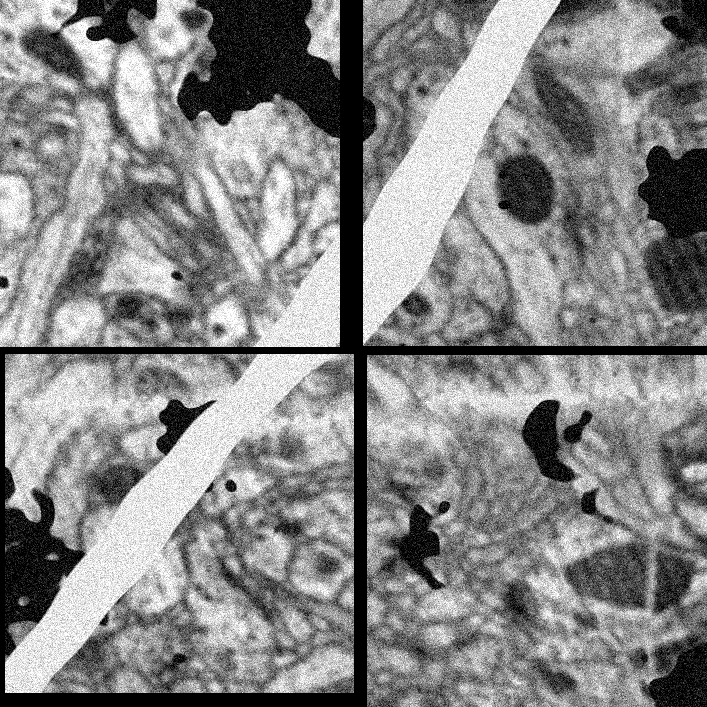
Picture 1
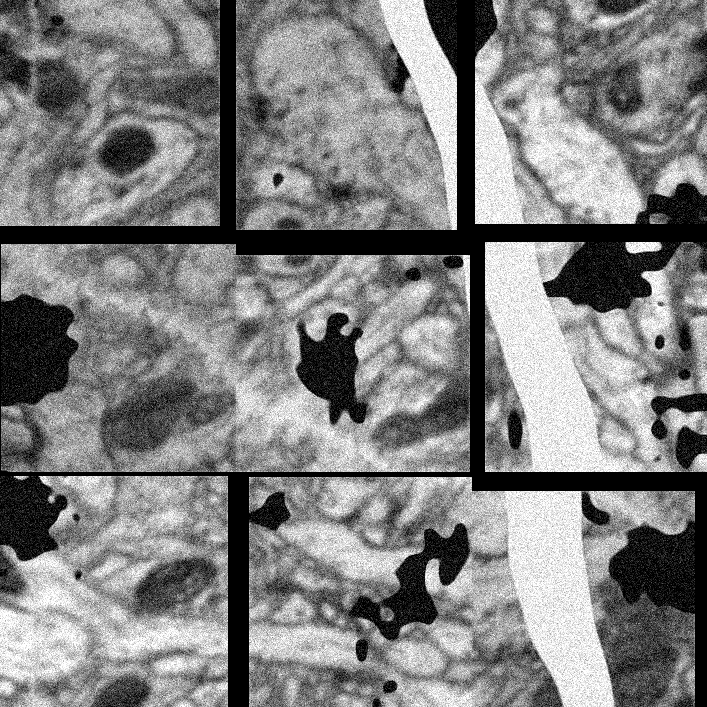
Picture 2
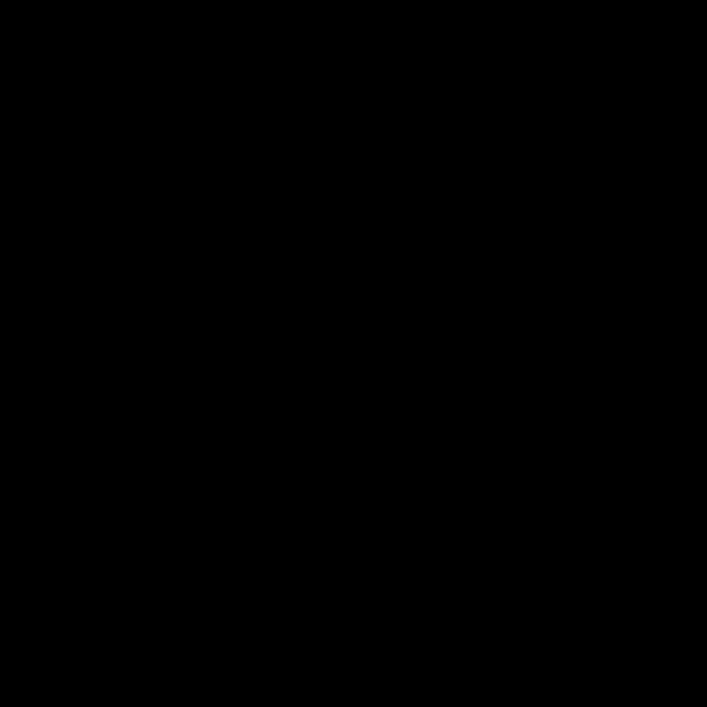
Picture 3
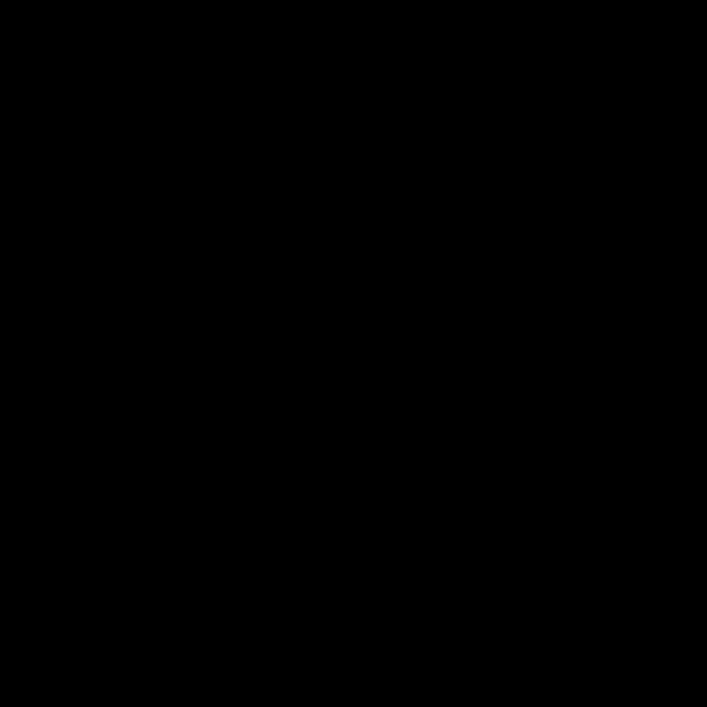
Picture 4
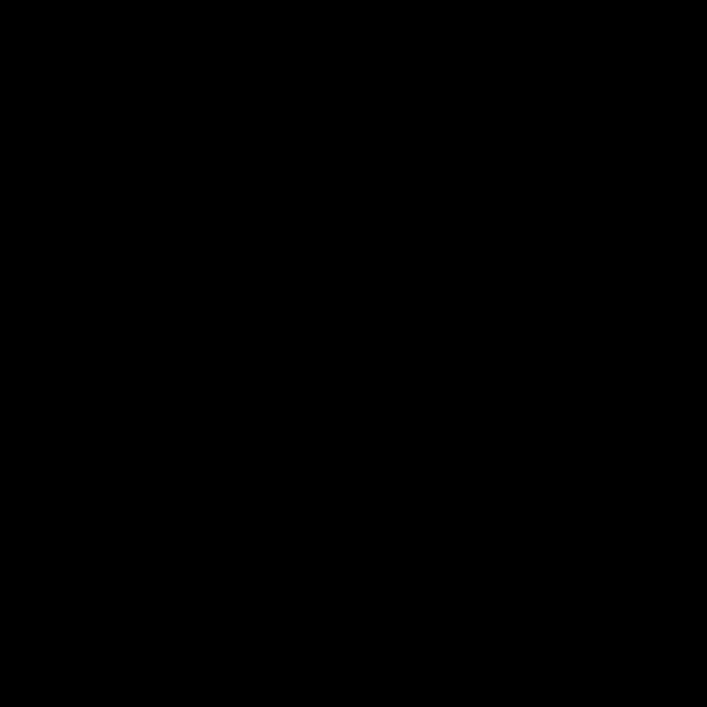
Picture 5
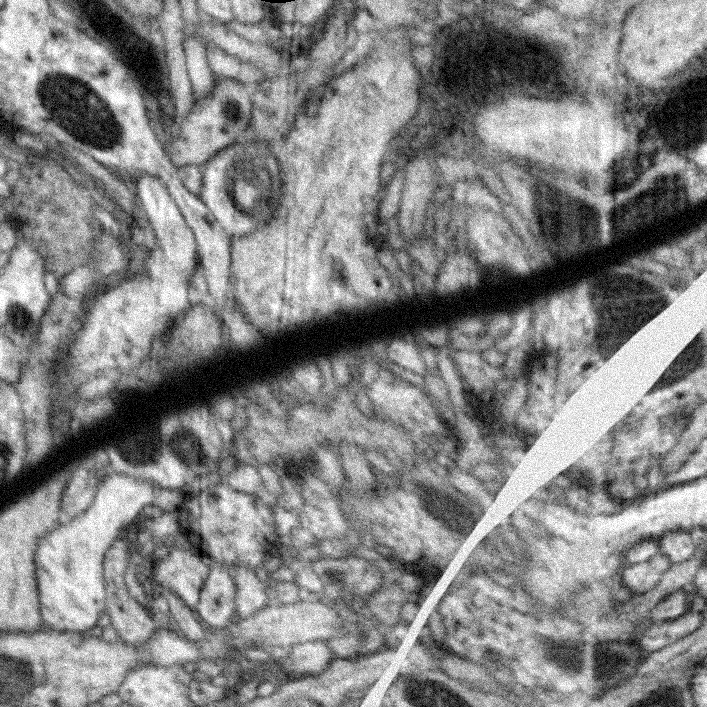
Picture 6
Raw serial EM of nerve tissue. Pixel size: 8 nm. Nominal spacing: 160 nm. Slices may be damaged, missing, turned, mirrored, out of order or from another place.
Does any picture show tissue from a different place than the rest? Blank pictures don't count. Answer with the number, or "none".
none

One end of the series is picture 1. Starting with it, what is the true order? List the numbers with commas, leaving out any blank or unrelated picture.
1, 6, 2

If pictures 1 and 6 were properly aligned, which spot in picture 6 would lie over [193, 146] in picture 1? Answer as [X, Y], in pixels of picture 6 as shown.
[212, 227]

